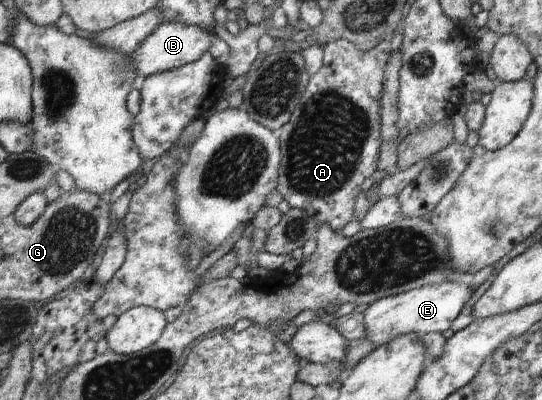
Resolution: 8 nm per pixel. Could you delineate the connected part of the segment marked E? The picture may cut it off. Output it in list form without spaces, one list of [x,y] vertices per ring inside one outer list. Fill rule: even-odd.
[[[447,281],[438,285],[423,285],[398,295],[383,297],[370,304],[364,311],[366,338],[375,346],[380,346],[410,332],[419,332],[420,335],[426,332],[441,333],[449,328],[459,312],[467,310],[474,296],[469,286],[464,283]]]

